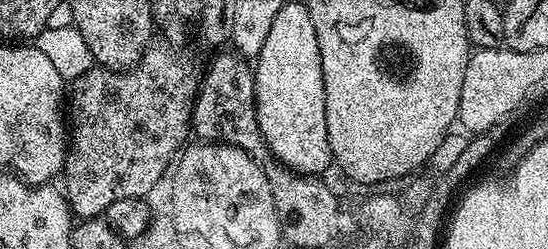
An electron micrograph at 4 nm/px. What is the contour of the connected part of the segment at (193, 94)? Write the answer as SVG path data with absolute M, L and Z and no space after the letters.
M160 41L154 42L149 46L145 54L142 55L140 61L136 63L134 67L130 67L128 71L113 71L110 67L94 65L75 80L71 87L71 94L67 99L67 123L71 130L67 135L67 150L65 153L65 166L63 168L63 180L65 179L63 194L65 202L69 204L70 212L72 212L78 220L104 216L105 210L115 201L123 201L123 197L148 196L150 194L148 191L151 190L164 175L166 178L175 156L182 150L183 144L186 142L185 134L190 134L193 103L197 100L198 90L199 71L197 75L196 69L193 68L192 61L189 59L180 59L171 48L164 47Z

